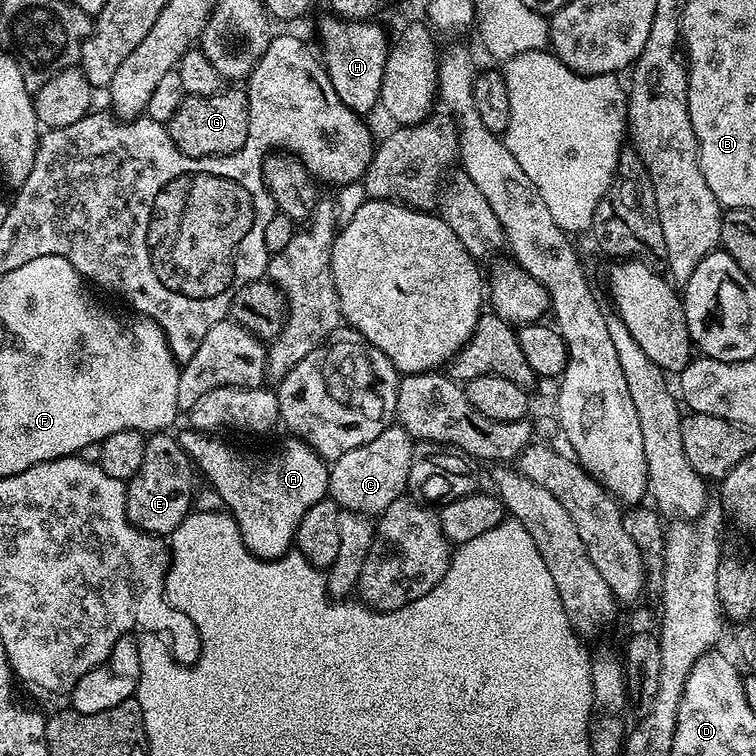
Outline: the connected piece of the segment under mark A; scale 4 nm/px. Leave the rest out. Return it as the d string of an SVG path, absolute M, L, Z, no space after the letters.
M187 430L179 433L178 439L182 450L188 453L193 465L212 483L214 491L220 495L225 509L236 520L240 527L242 542L254 553L259 560L279 560L293 547L298 530L298 522L302 522L302 514L314 506L314 502L325 499L329 495L328 477L329 465L324 457L309 444L299 438L288 438L277 452L264 456L259 460L256 456L243 456L236 448L231 448L224 440L219 440L216 434L209 434L199 430Z

